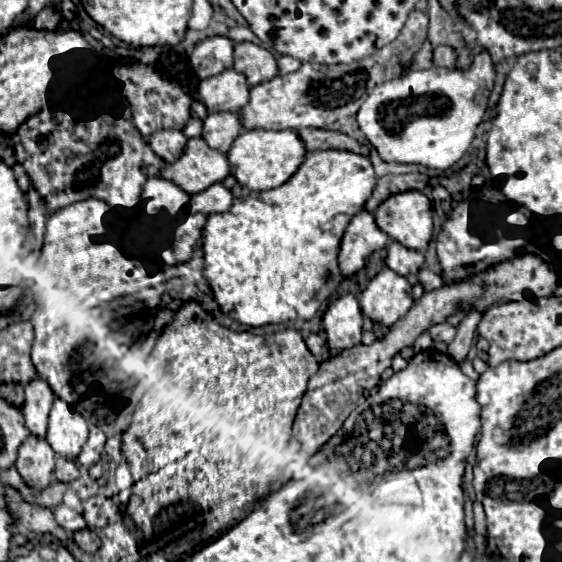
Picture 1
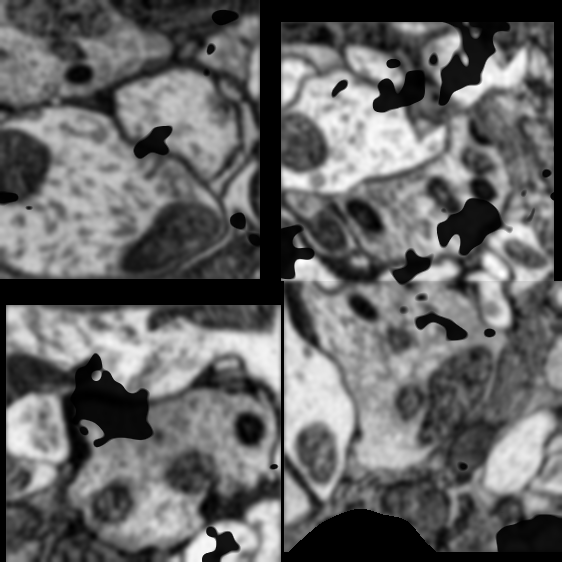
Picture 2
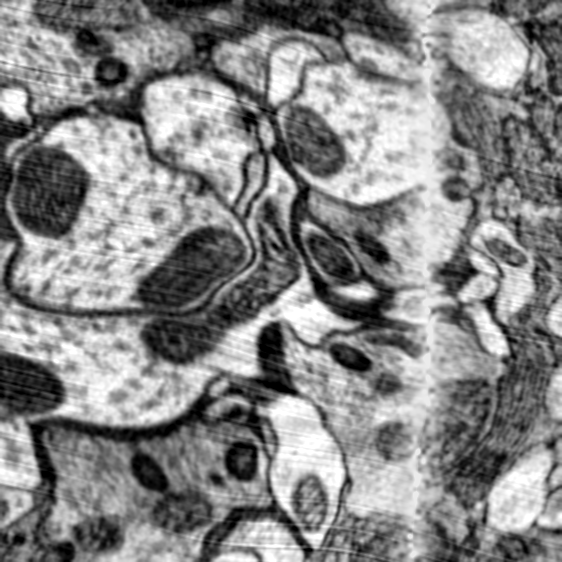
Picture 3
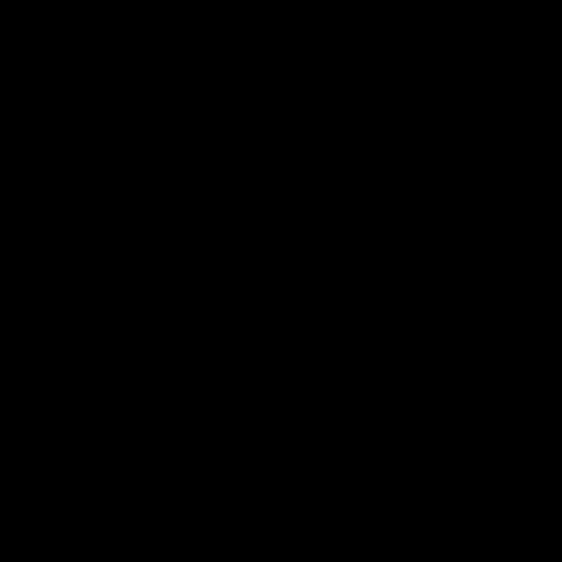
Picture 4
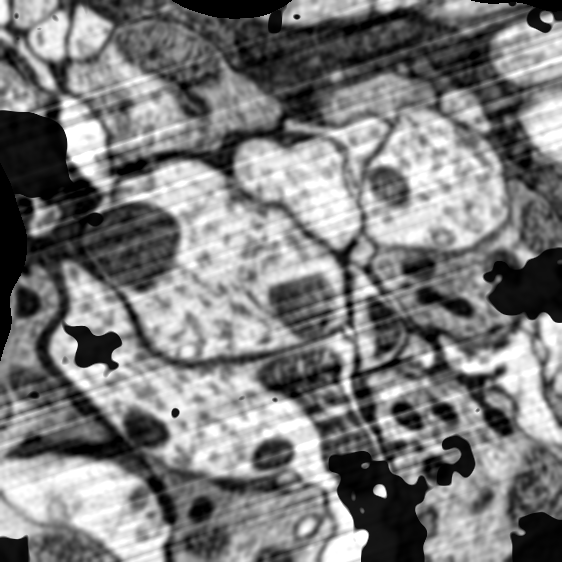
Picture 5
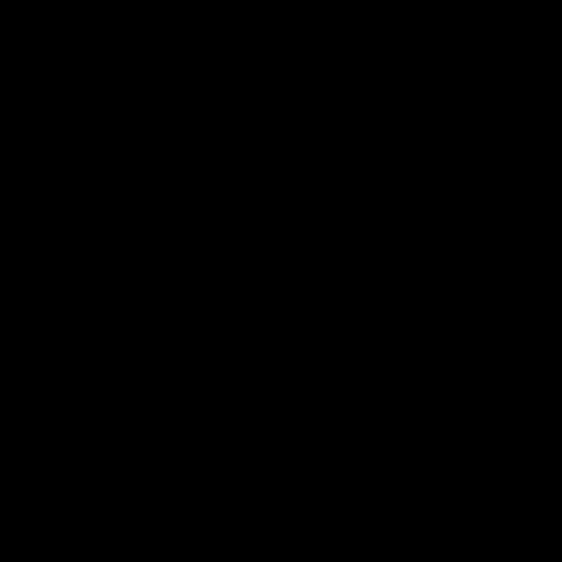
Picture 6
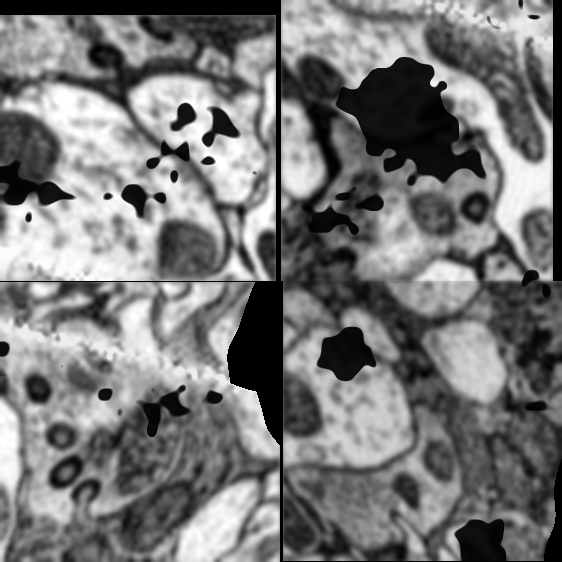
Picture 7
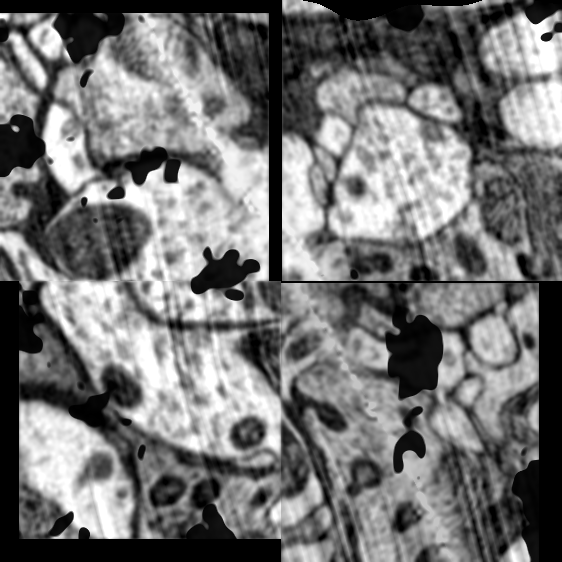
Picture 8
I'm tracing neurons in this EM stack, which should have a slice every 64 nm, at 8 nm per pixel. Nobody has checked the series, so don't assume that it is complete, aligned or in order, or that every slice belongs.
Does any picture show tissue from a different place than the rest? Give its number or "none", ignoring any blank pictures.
1

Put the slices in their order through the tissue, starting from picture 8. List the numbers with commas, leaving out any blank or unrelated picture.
8, 5, 7, 2, 3

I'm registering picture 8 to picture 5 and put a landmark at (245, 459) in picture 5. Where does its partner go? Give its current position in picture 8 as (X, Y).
(215, 439)

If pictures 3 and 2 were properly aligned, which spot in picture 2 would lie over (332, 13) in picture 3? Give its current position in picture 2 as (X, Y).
(330, 28)

